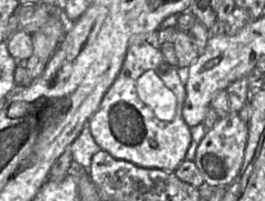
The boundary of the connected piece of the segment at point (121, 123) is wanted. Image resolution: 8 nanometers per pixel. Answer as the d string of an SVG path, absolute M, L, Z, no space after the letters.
M145 35L131 37L117 78L87 124L96 143L115 159L174 172L191 144L191 128L181 114L185 80L186 71L170 65Z

